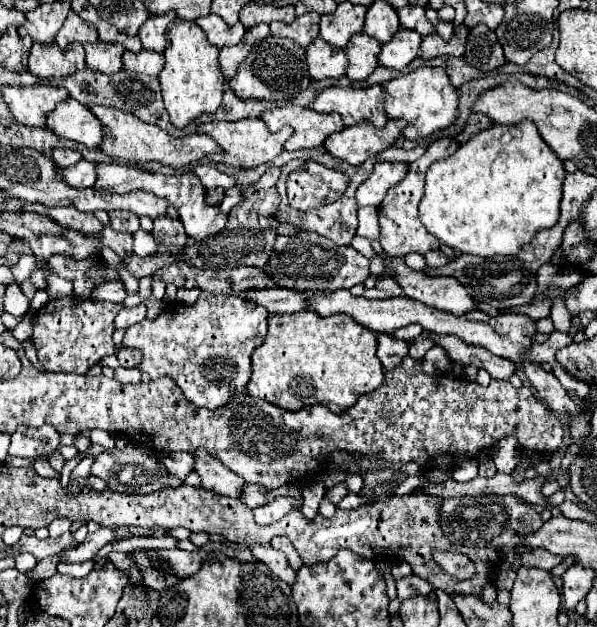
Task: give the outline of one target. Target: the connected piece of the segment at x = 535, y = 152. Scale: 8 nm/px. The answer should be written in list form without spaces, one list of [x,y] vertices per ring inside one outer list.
[[[521,121],[521,125],[493,125],[459,145],[451,157],[429,167],[425,195],[419,203],[419,217],[429,233],[455,251],[477,253],[481,257],[511,255],[517,253],[521,245],[533,241],[539,231],[549,229],[559,221],[563,177],[563,161],[541,139],[531,121]]]

